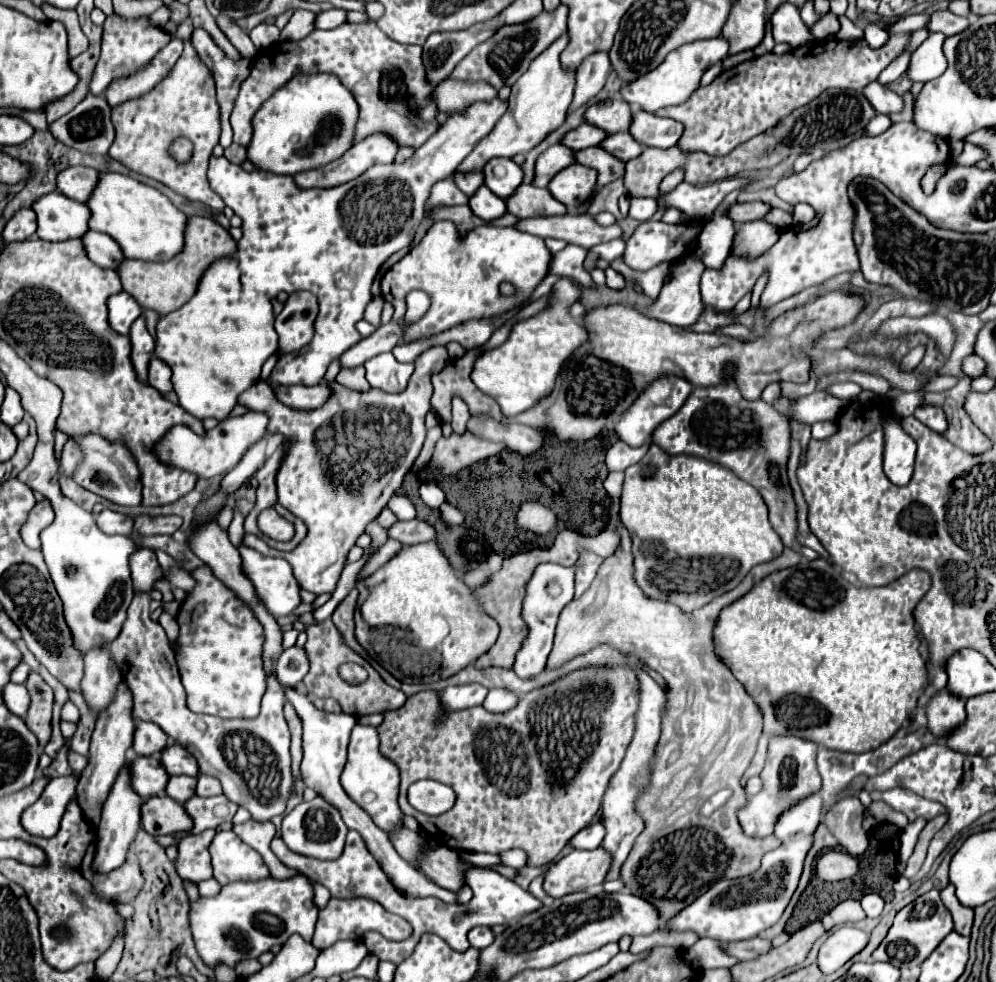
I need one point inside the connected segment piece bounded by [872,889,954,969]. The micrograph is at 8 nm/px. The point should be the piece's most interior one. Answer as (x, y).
(918, 929)

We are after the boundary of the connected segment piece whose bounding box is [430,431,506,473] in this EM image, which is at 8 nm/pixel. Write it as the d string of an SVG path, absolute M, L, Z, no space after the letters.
M452 433L450 437L440 437L436 443L430 469L438 467L444 473L458 473L460 469L496 455L506 450L502 443L494 443L478 437L472 437L472 433Z

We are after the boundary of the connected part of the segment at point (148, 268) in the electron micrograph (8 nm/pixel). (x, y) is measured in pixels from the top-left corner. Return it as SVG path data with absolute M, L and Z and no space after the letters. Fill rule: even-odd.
M192 215L186 221L184 229L184 247L178 255L174 255L170 261L154 263L154 261L140 261L140 259L124 259L118 265L118 275L122 281L122 289L130 293L142 309L154 309L160 315L180 309L184 303L190 301L192 293L196 293L196 285L206 271L206 267L222 257L222 255L234 255L236 253L236 241L232 241L230 233L218 225L212 217L200 217Z

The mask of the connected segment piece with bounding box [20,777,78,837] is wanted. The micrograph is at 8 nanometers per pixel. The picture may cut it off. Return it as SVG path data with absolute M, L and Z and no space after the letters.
M76 777L50 779L40 799L22 813L22 827L36 837L52 837L68 801L76 797L76 781Z

